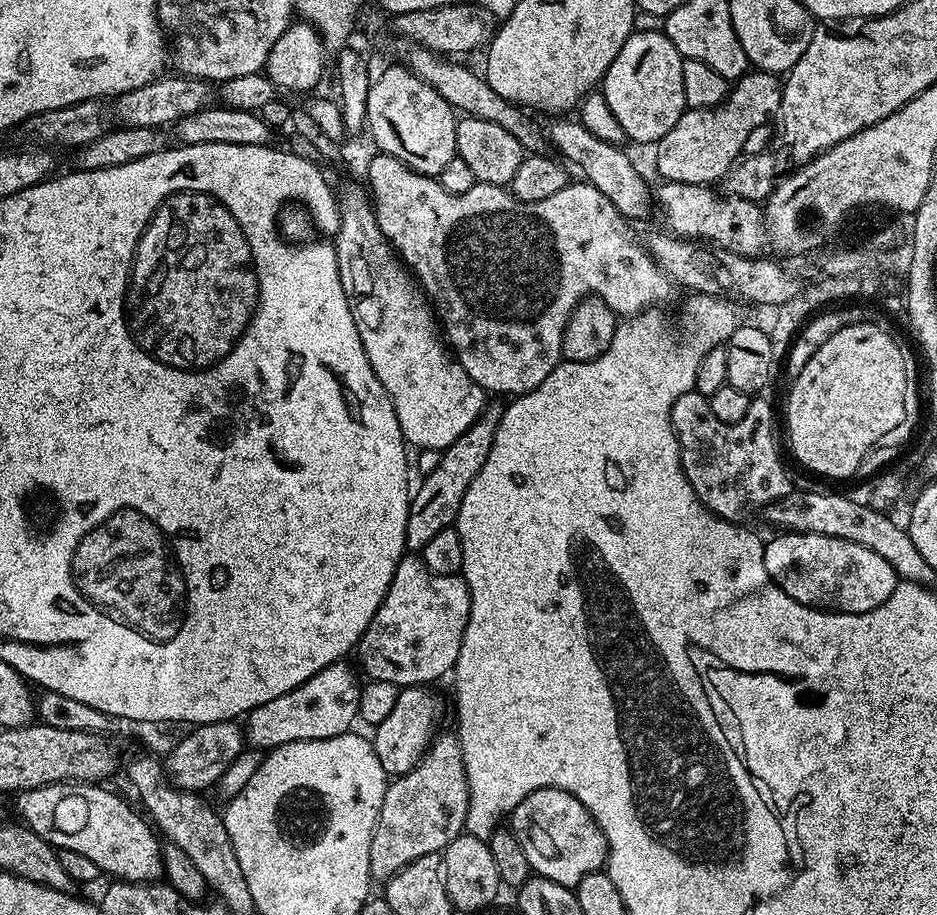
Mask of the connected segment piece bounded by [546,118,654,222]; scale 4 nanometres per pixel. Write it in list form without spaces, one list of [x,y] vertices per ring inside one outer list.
[[[556,118],[552,125],[547,125],[546,135],[550,141],[551,147],[569,165],[577,164],[580,172],[587,183],[592,184],[602,194],[606,194],[606,198],[610,198],[610,202],[616,209],[622,213],[629,221],[635,222],[640,220],[648,211],[654,208],[654,192],[644,181],[642,173],[636,169],[636,164],[623,151],[623,147],[611,144],[610,142],[602,142],[602,138],[590,134],[590,130],[586,130],[586,126],[580,124],[576,118]]]

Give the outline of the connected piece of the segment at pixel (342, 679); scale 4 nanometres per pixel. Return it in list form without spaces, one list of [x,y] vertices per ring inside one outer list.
[[[337,662],[326,666],[318,670],[314,678],[302,682],[302,686],[248,713],[247,743],[256,750],[271,750],[290,742],[334,738],[338,734],[349,731],[355,725],[352,723],[357,723],[360,714],[362,680],[355,667],[347,668],[346,665],[347,663]]]

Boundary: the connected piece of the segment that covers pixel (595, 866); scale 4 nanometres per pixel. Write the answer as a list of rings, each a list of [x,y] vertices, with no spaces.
[[[557,788],[534,790],[534,794],[516,804],[510,819],[510,830],[518,838],[535,875],[575,889],[586,874],[605,867],[608,858],[606,838],[590,810],[586,810],[574,794],[566,794],[566,790]]]

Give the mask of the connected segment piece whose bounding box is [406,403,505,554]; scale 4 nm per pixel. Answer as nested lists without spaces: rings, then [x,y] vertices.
[[[489,403],[474,426],[470,426],[466,434],[462,434],[462,438],[454,438],[454,442],[450,442],[450,446],[441,451],[438,467],[430,470],[430,474],[419,481],[421,484],[417,488],[415,485],[410,496],[406,522],[406,548],[409,553],[423,553],[430,538],[455,525],[456,515],[470,482],[474,482],[478,470],[486,466],[486,458],[490,458],[490,446],[494,446],[494,434],[498,430],[504,409],[503,403]]]

